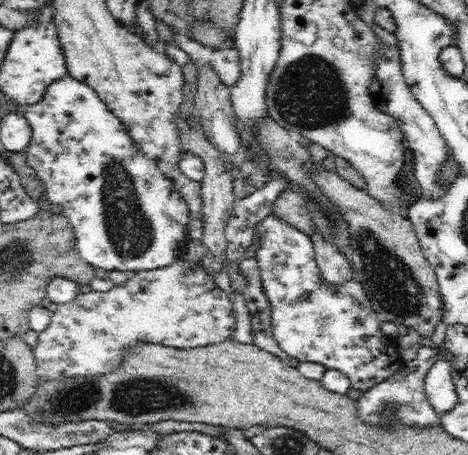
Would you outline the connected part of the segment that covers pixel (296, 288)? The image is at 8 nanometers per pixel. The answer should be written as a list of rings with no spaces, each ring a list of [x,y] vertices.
[[[273,213],[252,225],[253,242],[258,241],[255,258],[261,272],[263,290],[272,309],[271,327],[281,350],[300,362],[312,361],[321,363],[326,369],[341,371],[351,380],[352,388],[362,392],[386,381],[405,367],[406,362],[397,353],[397,340],[381,331],[379,315],[372,308],[362,284],[352,279],[343,285],[328,285],[320,278],[310,235],[289,225]]]

